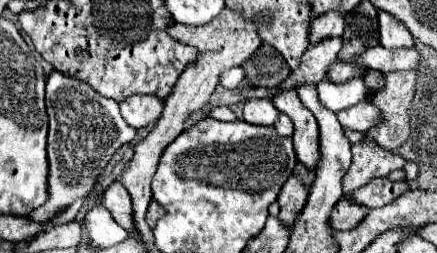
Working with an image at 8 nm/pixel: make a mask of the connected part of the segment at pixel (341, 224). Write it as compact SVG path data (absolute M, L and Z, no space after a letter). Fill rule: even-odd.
M342 198L336 204L336 208L332 210L330 224L334 230L352 230L354 226L358 226L364 220L366 214L368 214L366 206L360 206L352 198Z

